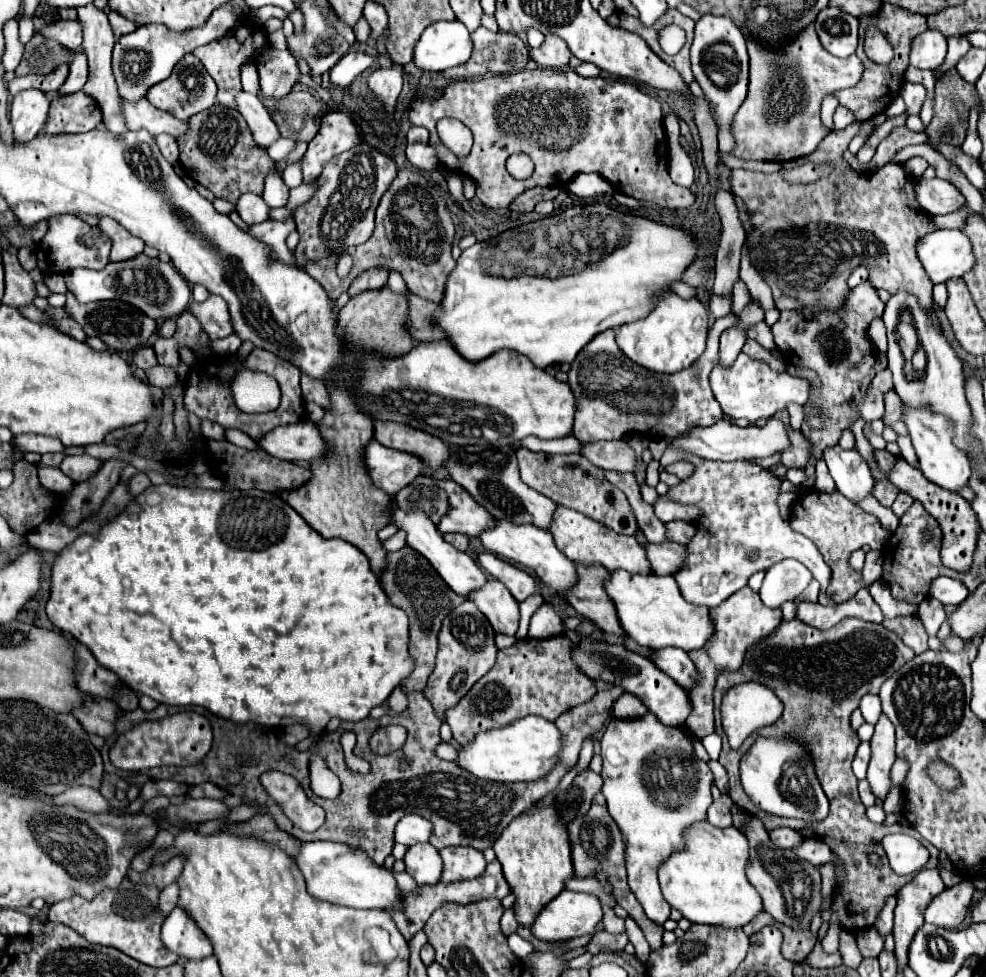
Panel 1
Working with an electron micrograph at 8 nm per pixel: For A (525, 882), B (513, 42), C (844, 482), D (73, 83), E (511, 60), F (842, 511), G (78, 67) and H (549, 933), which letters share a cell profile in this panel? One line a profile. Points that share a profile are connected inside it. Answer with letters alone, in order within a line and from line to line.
A
B E
C
D G
F
H

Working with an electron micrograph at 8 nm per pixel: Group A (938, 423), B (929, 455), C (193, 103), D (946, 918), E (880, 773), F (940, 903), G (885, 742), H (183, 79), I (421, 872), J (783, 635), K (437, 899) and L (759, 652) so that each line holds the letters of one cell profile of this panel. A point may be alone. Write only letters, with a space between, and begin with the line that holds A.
A B
C H
D F
E G
I
J L
K

